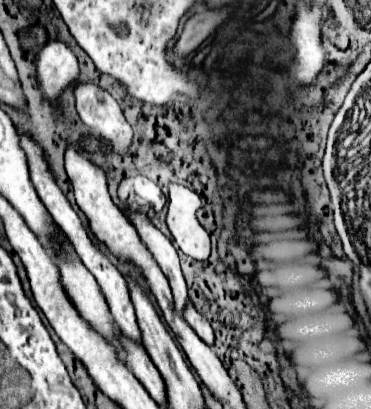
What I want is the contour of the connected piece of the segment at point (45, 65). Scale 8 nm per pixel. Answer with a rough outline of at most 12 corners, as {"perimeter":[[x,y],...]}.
{"perimeter":[[62,42],[38,50],[38,84],[50,102],[78,82],[78,60]]}

